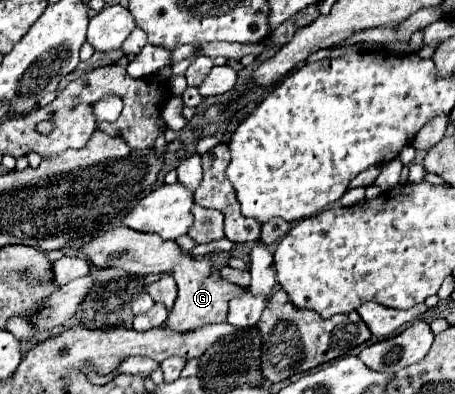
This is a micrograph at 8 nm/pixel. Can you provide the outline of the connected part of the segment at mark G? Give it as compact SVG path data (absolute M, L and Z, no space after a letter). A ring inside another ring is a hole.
M126 226L108 230L106 234L94 238L90 242L84 242L82 250L94 266L102 266L102 268L116 266L116 268L124 269L130 276L171 272L172 276L178 280L178 294L176 304L166 320L166 326L172 330L178 330L178 332L188 332L188 330L200 328L202 324L226 322L228 302L246 292L240 286L224 282L220 278L218 270L212 268L212 262L194 260L188 252L178 248L176 242L162 240L156 234L136 232Z

